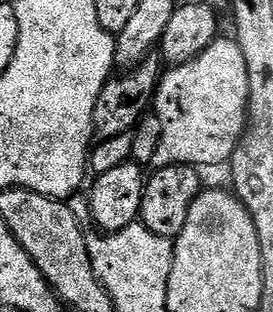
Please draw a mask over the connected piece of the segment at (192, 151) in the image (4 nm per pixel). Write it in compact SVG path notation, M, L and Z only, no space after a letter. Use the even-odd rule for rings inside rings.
M218 39L202 55L171 66L156 86L154 116L160 120L160 142L152 165L205 167L231 162L248 119L249 87L246 59L234 39Z

